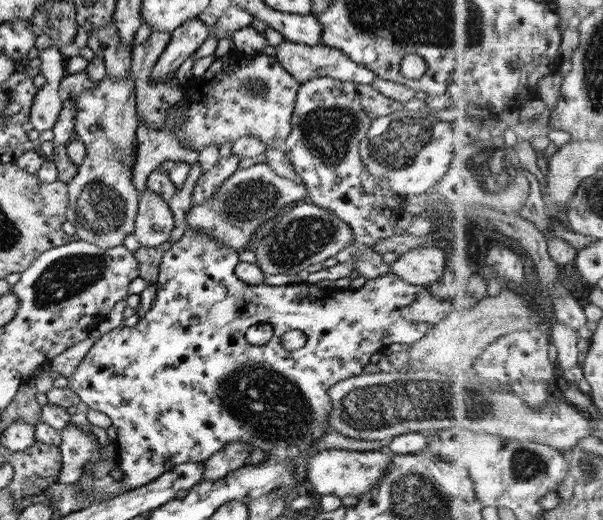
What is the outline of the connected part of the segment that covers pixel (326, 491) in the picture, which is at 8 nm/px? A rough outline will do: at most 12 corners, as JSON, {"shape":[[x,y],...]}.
{"shape":[[324,449],[306,461],[314,496],[377,487],[388,451]]}

